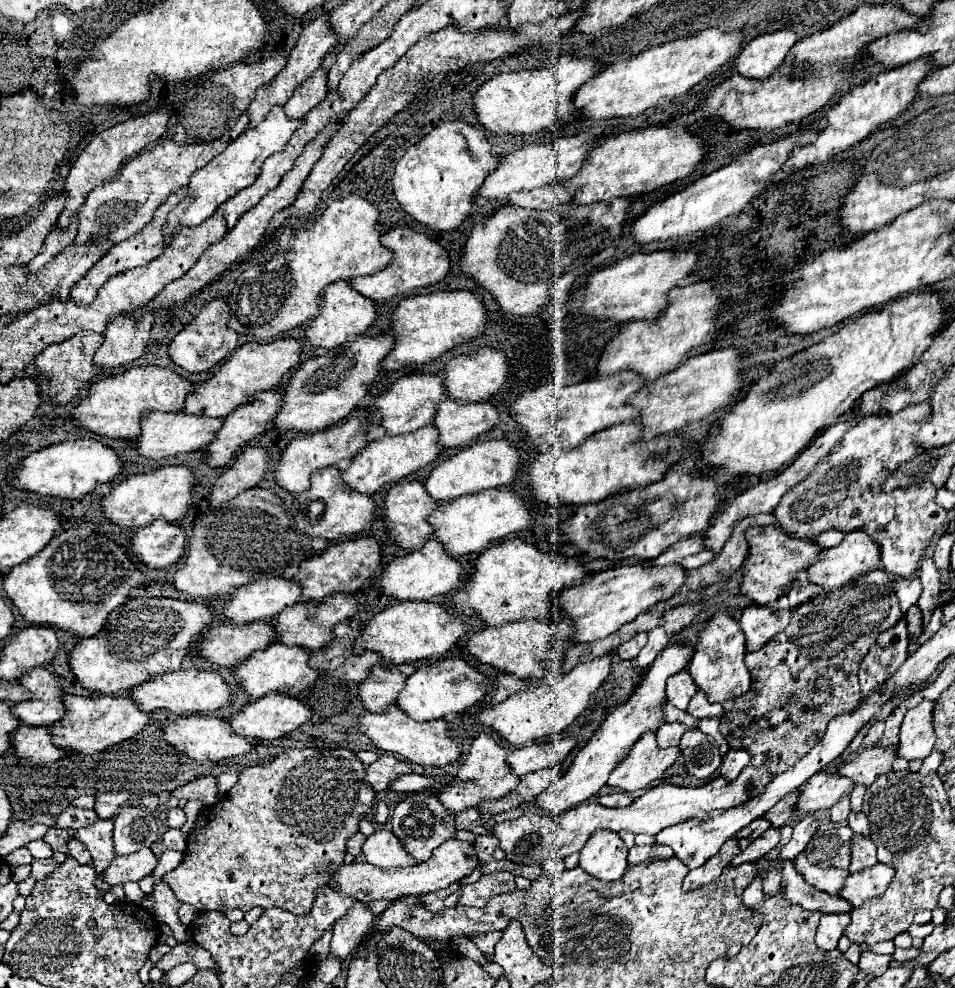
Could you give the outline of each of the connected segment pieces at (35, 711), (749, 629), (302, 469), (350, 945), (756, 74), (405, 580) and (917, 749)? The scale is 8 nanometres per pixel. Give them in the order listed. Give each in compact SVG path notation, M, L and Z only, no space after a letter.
M36 667L28 669L18 683L32 693L32 699L12 705L12 715L18 721L32 727L44 727L64 717L64 705L60 699L64 693L60 689L60 677L44 667Z
M744 609L740 617L740 631L746 637L746 651L758 651L776 633L790 623L790 611L774 609Z
M350 419L348 423L334 425L334 427L328 427L324 431L318 431L318 433L308 433L308 435L296 437L282 451L280 461L274 467L276 483L284 491L288 491L292 495L300 495L308 489L312 471L332 467L332 465L340 463L342 459L352 459L356 453L360 453L364 449L364 445L366 445L366 423L360 419Z
M356 901L352 909L334 923L330 953L338 955L344 961L360 945L362 937L370 931L372 921L374 921L372 911L366 909L364 903Z
M786 29L758 35L742 49L734 67L744 77L752 77L752 79L770 77L772 71L782 65L784 57L788 55L788 51L796 41L798 35Z
M430 537L422 549L396 557L392 563L388 563L380 575L380 591L382 595L398 601L430 601L432 597L450 593L464 585L466 569L468 565L462 565L460 561L448 557L444 553L444 547L434 537Z
M922 701L918 707L910 709L900 727L900 741L896 745L896 755L912 761L926 759L934 749L934 727L932 727L934 701Z

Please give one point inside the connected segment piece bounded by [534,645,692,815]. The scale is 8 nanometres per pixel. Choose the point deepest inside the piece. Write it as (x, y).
(622, 728)

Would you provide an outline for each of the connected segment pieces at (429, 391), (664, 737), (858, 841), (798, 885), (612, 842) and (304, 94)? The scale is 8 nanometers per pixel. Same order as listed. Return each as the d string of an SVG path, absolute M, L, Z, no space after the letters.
M430 373L428 375L406 375L406 377L400 377L388 391L374 397L374 407L376 407L378 423L384 427L388 435L404 435L424 425L430 425L436 415L438 403L444 399L446 399L446 391L438 375L430 375Z
M664 723L658 731L656 731L656 739L658 739L658 745L660 747L676 747L680 743L680 737L684 731L688 729L694 729L684 725L684 723Z
M854 833L850 853L852 853L852 861L850 861L850 869L848 869L850 873L862 871L862 869L872 867L872 865L878 863L874 843L868 837L864 837L862 833Z
M792 861L782 863L782 887L784 887L784 897L790 899L790 903L800 905L808 911L820 911L820 913L850 913L852 911L852 905L848 905L848 901L844 901L842 897L828 895L808 885L804 877L796 873Z
M592 833L580 851L580 867L602 881L618 881L628 869L628 849L618 833Z
M332 51L328 55L324 55L320 69L316 69L316 73L312 73L312 77L308 81L304 81L304 85L300 85L300 89L296 89L296 93L288 99L288 103L284 105L284 111L288 117L296 117L296 119L304 117L312 107L316 107L326 97L328 69L334 63L334 59L336 57Z

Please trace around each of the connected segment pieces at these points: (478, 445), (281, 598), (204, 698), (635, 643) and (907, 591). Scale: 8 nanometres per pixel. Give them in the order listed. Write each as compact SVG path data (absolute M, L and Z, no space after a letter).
M498 439L498 441L476 441L462 451L458 451L454 457L438 463L430 475L424 479L424 487L428 495L436 501L452 501L456 497L468 495L468 493L478 493L484 489L492 487L502 487L514 481L518 473L518 453L510 445L508 439Z
M262 579L242 585L224 603L222 615L234 623L244 625L252 621L266 621L278 615L284 607L300 601L300 585L288 579Z
M180 669L176 673L162 673L160 677L148 677L146 683L136 685L130 691L130 697L136 701L138 709L144 713L154 713L156 709L166 709L178 715L184 713L212 713L222 705L230 703L230 687L216 671L196 671Z
M638 633L630 641L626 641L624 645L618 647L618 657L620 659L634 659L644 645L646 645L646 633Z
M908 577L908 579L898 579L894 583L894 593L900 599L900 607L906 613L912 605L916 605L918 597L920 597L920 579L918 577Z

